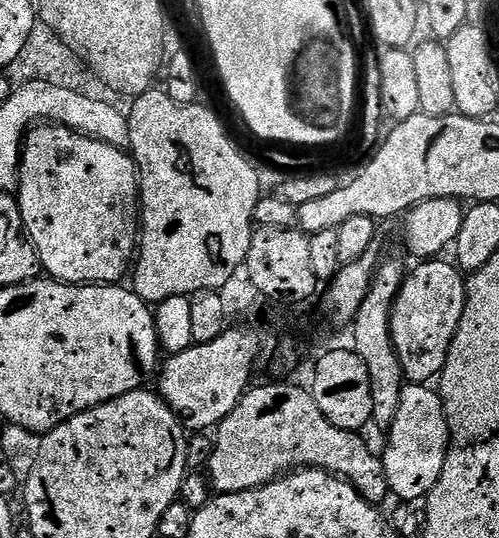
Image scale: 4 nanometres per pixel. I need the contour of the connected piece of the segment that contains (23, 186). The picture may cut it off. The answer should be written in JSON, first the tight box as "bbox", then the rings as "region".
{"bbox":[16,126,140,286],"region":[[[34,126],[27,131],[22,146],[22,158],[18,166],[18,186],[16,189],[18,209],[22,215],[22,227],[33,244],[41,271],[51,280],[63,284],[100,284],[114,286],[122,275],[131,271],[140,243],[140,189],[138,187],[138,166],[133,155],[123,149],[113,148],[103,140],[94,140],[84,132],[75,132],[73,128],[61,126]]]}

